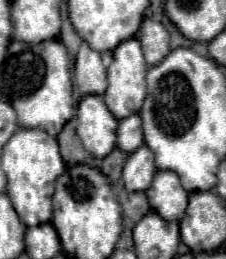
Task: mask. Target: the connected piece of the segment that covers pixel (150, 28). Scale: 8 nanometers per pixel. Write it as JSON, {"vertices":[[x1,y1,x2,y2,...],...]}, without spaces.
{"vertices":[[152,18,144,20,136,38,140,40,144,48,144,58,148,66,156,66,170,52,170,34,166,32,166,28,160,22]]}

